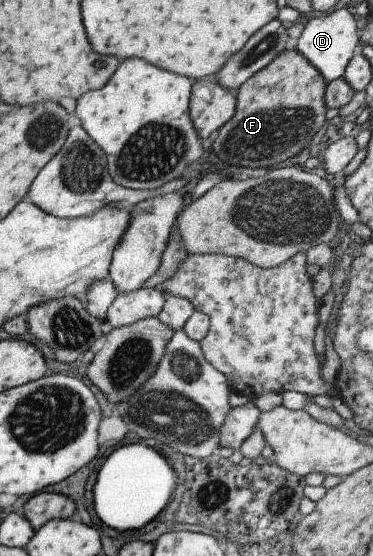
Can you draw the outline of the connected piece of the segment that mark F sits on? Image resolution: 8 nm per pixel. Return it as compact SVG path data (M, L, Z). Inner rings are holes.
M292 48L281 51L267 66L234 91L235 110L216 130L211 148L228 165L274 168L300 151L300 139L310 139L324 123L326 81L316 68Z

